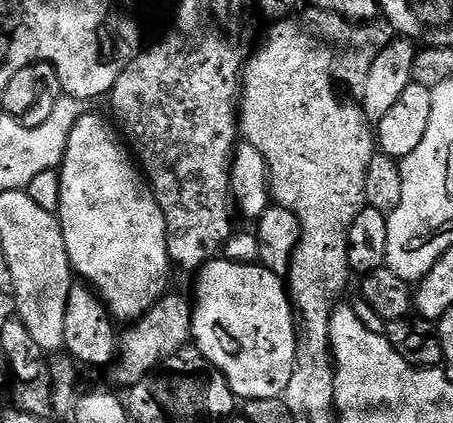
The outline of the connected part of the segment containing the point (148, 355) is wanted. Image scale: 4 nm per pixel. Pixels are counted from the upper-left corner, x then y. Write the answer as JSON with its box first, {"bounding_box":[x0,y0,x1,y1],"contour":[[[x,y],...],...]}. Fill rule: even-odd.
{"bounding_box":[112,294,193,386],"contour":[[[166,294],[136,325],[137,332],[129,332],[120,337],[119,355],[112,369],[113,376],[124,386],[132,386],[150,372],[161,367],[165,361],[178,352],[186,351],[193,335],[193,304],[181,296]]]}

